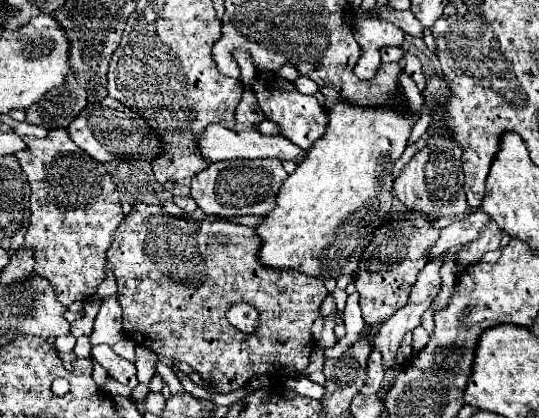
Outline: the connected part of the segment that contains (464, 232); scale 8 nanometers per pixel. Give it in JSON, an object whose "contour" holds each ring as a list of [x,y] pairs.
{"contour":[[[474,211],[464,215],[462,219],[456,219],[452,225],[442,229],[442,239],[438,239],[438,245],[430,247],[430,259],[442,255],[444,251],[448,251],[454,245],[466,245],[470,241],[474,241],[478,237],[478,233],[492,221],[490,215],[486,215],[484,211]]]}

